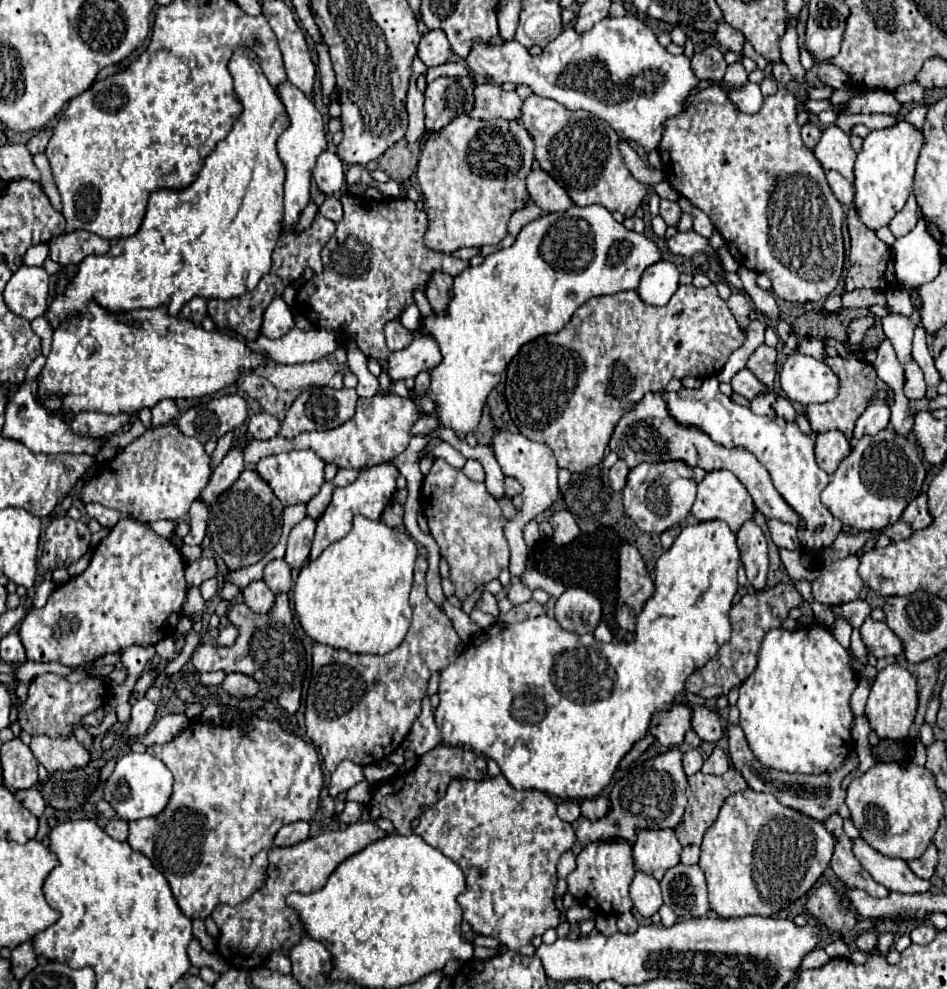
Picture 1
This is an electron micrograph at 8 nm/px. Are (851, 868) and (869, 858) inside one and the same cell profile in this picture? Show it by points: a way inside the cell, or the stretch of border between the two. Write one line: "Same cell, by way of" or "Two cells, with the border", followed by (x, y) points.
Two cells, with the border (852, 840), (853, 851), (860, 864), (878, 884), (885, 886), (889, 892)

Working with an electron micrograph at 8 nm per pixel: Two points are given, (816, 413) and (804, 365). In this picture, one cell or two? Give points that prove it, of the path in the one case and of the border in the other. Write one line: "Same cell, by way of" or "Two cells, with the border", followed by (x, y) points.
Two cells, with the border (803, 408), (810, 404), (831, 402), (838, 396), (838, 377), (821, 360)

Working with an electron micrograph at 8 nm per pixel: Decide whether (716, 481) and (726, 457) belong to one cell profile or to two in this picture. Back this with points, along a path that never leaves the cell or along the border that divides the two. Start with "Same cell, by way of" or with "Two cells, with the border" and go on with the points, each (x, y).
Two cells, with the border (707, 473), (718, 470), (729, 470), (732, 472), (748, 490), (748, 494), (752, 497), (758, 512)

